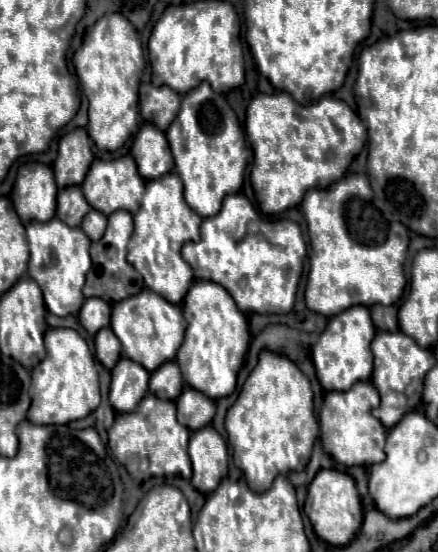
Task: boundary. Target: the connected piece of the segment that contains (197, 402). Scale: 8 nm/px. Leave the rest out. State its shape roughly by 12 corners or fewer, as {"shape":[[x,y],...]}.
{"shape":[[184,387],[176,399],[178,423],[192,431],[206,427],[216,403]]}

